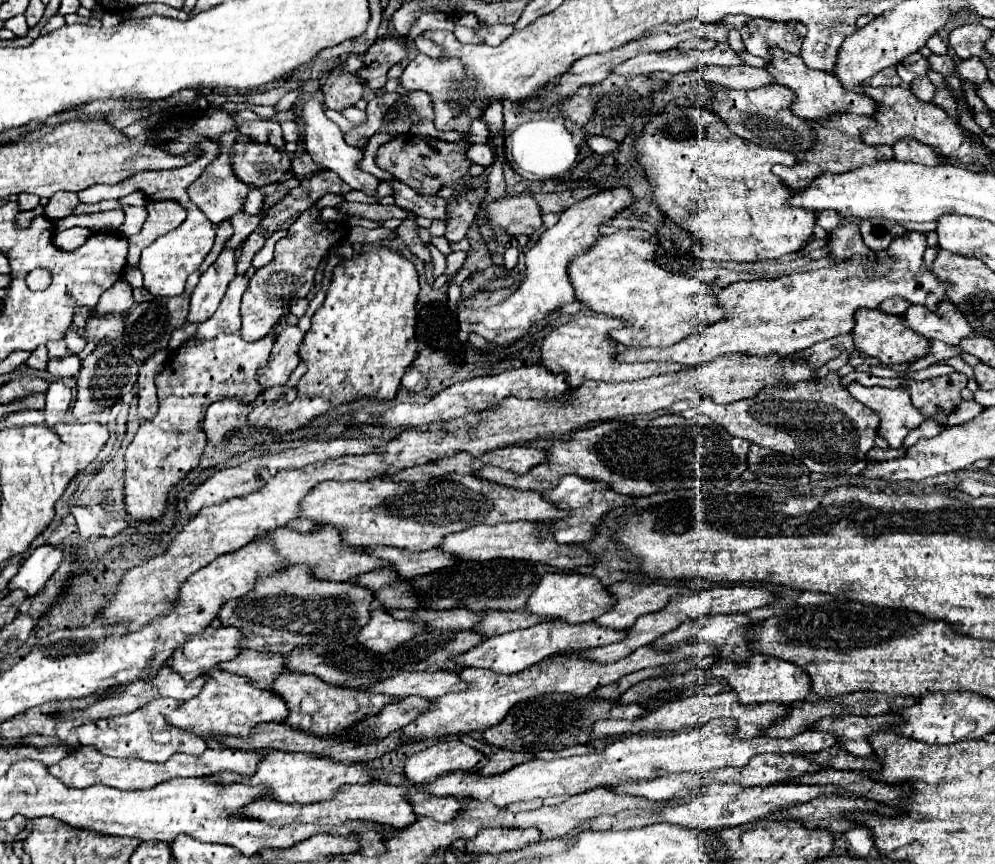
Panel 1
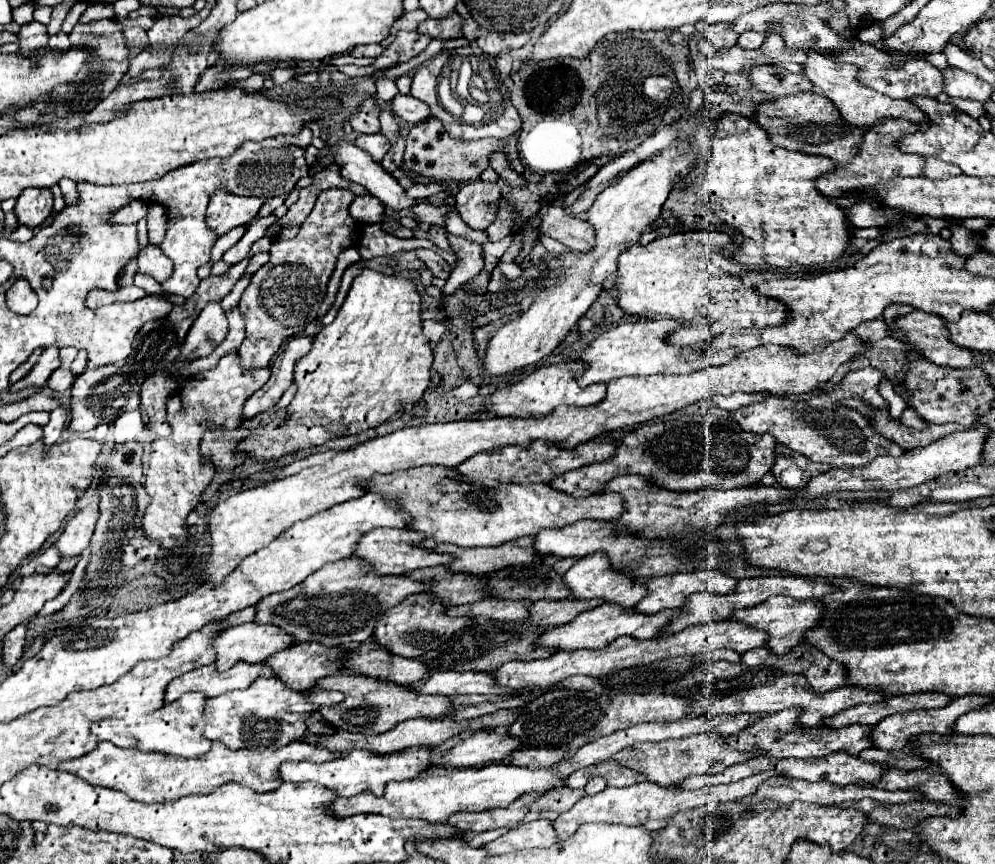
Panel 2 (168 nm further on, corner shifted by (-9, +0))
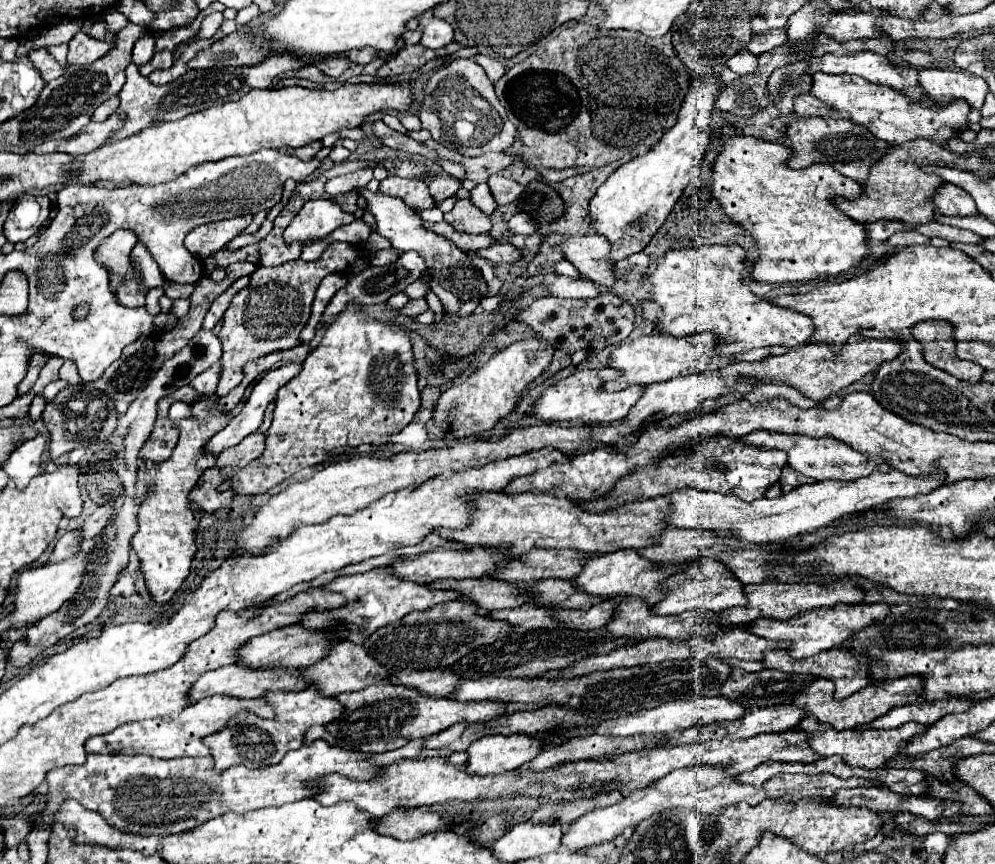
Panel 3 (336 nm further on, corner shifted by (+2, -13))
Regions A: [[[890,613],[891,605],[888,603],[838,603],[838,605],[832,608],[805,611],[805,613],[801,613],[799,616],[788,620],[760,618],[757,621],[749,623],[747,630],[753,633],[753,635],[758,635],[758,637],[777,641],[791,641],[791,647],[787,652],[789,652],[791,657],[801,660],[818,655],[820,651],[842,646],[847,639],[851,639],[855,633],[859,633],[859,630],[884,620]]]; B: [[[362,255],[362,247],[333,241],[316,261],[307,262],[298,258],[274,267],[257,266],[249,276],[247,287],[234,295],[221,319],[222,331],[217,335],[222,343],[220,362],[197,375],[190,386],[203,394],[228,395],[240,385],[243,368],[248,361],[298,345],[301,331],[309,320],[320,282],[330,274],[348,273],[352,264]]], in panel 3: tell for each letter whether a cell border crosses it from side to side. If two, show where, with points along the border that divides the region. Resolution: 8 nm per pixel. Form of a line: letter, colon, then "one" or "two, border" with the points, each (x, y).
A: one
B: two, border (220, 361), (221, 370), (216, 393)

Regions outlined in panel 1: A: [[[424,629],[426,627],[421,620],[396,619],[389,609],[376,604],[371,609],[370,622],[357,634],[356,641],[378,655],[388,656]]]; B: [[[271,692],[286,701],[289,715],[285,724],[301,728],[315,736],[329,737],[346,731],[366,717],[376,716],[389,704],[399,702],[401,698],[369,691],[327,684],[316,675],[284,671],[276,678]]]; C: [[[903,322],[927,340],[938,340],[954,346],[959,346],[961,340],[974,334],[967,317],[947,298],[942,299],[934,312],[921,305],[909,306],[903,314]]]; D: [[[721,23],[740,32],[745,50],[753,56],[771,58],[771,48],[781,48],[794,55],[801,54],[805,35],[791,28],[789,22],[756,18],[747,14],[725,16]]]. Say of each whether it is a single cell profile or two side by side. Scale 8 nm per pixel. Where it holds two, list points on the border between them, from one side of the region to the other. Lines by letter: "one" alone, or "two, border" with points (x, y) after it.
A: one
B: one
C: one
D: one

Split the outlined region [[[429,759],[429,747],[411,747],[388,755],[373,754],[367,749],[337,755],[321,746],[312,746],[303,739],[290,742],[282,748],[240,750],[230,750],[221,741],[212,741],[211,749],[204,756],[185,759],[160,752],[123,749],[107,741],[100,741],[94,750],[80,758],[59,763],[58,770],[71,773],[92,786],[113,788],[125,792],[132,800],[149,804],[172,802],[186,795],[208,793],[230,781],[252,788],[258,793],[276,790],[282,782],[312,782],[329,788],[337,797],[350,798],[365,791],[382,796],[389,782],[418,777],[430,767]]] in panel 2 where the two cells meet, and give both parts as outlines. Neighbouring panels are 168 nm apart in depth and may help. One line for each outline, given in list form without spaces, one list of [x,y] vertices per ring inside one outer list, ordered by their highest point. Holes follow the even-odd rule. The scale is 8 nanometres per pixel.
[[[303,739],[290,742],[282,748],[240,750],[230,750],[221,741],[212,741],[209,752],[193,759],[177,758],[160,752],[123,749],[107,741],[100,741],[94,750],[80,758],[59,763],[58,770],[71,773],[92,786],[113,788],[125,792],[132,800],[149,804],[172,802],[186,795],[208,793],[230,781],[252,788],[254,792],[271,792],[282,783],[279,776],[280,764],[288,761],[321,763],[333,760],[336,756],[336,753],[321,746],[312,746]]]
[[[411,747],[402,752],[377,755],[367,749],[356,749],[337,755],[333,760],[315,763],[309,761],[288,761],[280,764],[279,776],[282,782],[302,784],[317,783],[336,793],[337,797],[350,798],[361,792],[371,791],[382,796],[385,786],[391,781],[401,781],[418,777],[430,767],[429,747]]]

